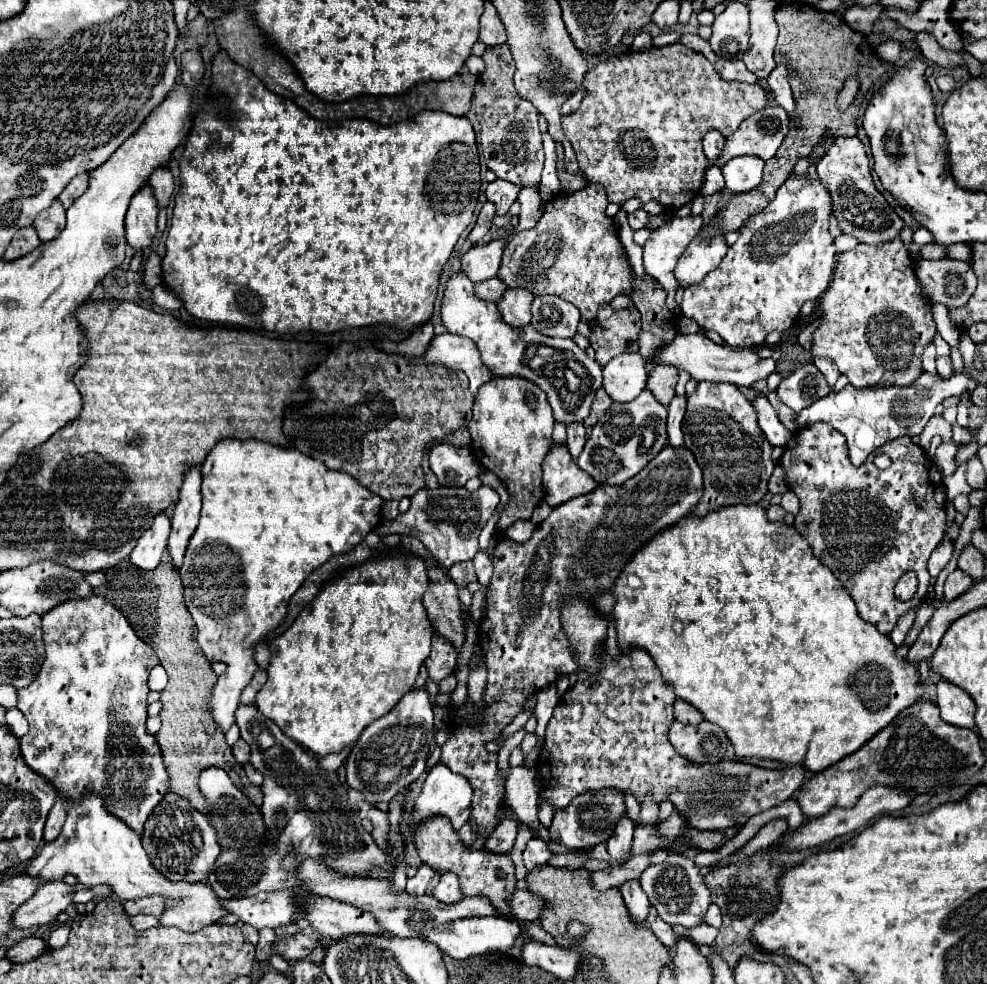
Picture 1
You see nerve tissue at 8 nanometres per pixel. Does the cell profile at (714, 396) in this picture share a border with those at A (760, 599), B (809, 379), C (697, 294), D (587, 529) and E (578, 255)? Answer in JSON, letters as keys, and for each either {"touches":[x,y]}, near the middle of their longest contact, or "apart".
{"A":{"touches":[723,506]},"B":"apart","C":"apart","D":{"touches":[702,474]},"E":"apart"}

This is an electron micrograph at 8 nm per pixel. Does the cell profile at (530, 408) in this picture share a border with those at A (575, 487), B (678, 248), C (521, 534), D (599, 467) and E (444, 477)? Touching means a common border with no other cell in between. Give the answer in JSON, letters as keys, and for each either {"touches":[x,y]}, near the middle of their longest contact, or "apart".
{"A":{"touches":[542,472]},"B":"apart","C":{"touches":[514,522]},"D":"apart","E":{"touches":[476,458]}}

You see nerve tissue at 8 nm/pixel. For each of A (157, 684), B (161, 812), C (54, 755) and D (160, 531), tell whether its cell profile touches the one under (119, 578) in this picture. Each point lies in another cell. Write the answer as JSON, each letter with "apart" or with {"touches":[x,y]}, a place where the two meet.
{"A":{"touches":[166,676]},"B":{"touches":[187,801]},"C":{"touches":[133,629]},"D":{"touches":[143,569]}}

